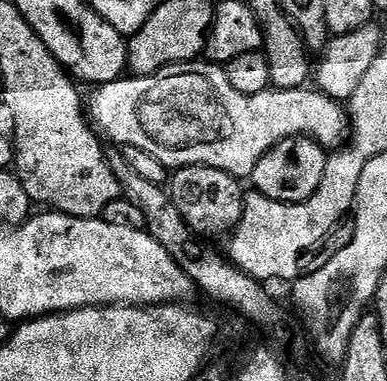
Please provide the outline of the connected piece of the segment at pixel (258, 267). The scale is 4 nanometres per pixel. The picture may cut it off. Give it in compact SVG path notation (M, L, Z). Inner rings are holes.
M332 153L328 156L325 182L314 189L305 203L283 203L266 197L259 189L252 189L244 197L244 215L240 224L231 232L227 258L241 271L253 279L303 280L312 274L312 258L320 251L320 246L332 235L332 230L344 219L344 214L353 210L356 202L358 181L362 177L365 160L358 156ZM336 178L337 183L331 183Z

